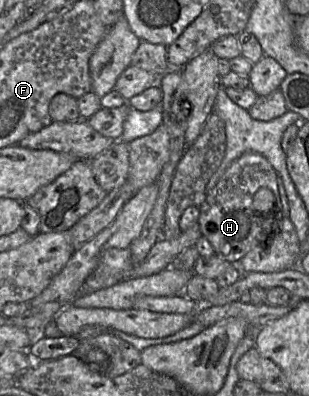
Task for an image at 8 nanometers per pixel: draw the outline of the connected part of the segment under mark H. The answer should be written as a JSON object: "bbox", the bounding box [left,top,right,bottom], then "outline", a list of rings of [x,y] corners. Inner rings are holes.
{"bbox":[199,152,283,264],"outline":[[[247,152],[235,159],[216,186],[208,191],[206,201],[201,205],[199,224],[203,236],[209,239],[218,256],[239,264],[254,247],[272,239],[272,225],[278,227],[283,220],[279,179],[267,158],[256,152]],[[262,187],[270,188],[275,194],[272,210],[260,212],[254,206],[255,195]]]}

